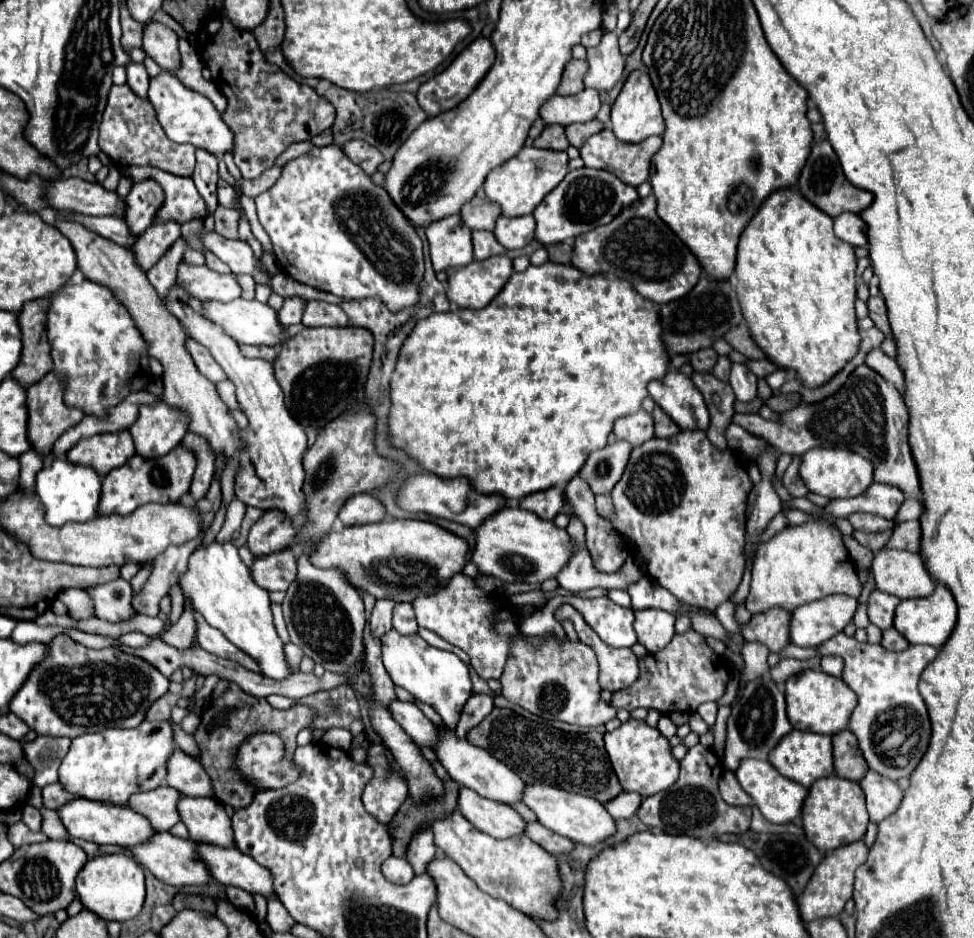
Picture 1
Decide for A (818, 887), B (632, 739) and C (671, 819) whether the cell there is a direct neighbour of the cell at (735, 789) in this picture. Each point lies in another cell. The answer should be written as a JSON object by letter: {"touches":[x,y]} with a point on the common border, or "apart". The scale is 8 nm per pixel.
{"A":"apart","B":"apart","C":{"touches":[723,798]}}

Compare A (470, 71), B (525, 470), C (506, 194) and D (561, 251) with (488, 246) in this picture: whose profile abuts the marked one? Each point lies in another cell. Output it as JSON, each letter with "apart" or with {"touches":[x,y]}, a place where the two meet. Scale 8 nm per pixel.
{"A":"apart","B":{"touches":[489,256]},"C":"apart","D":"apart"}

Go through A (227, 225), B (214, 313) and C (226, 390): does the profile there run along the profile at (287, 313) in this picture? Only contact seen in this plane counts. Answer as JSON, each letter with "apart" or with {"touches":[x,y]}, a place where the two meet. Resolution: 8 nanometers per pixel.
{"A":"apart","B":{"touches":[280,321]},"C":"apart"}

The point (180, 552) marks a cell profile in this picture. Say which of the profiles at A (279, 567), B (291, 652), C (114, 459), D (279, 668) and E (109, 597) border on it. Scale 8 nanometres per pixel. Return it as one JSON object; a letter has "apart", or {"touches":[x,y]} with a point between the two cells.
{"A":"apart","B":"apart","C":"apart","D":{"touches":[187,567]},"E":{"touches":[132,605]}}

